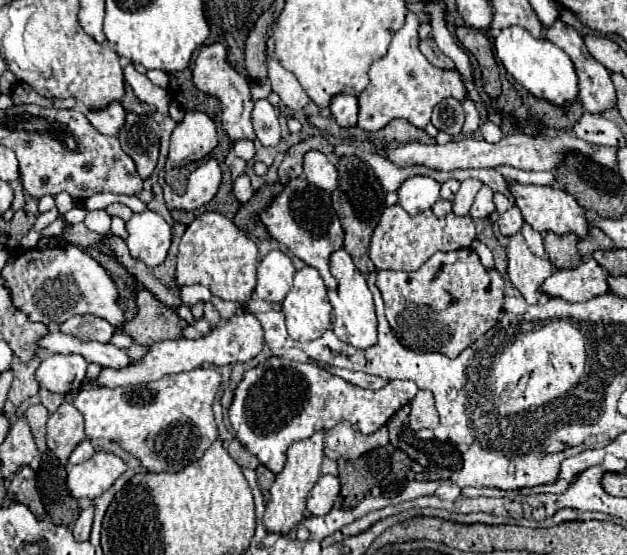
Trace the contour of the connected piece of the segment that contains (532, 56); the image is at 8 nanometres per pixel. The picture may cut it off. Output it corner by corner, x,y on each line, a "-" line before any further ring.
511,25
495,37
495,53
507,73
513,75
515,81
519,81
531,95
547,99
555,105
567,105
577,99
579,89
573,61
561,47
551,43
549,39
535,39
531,33
527,33
527,29

